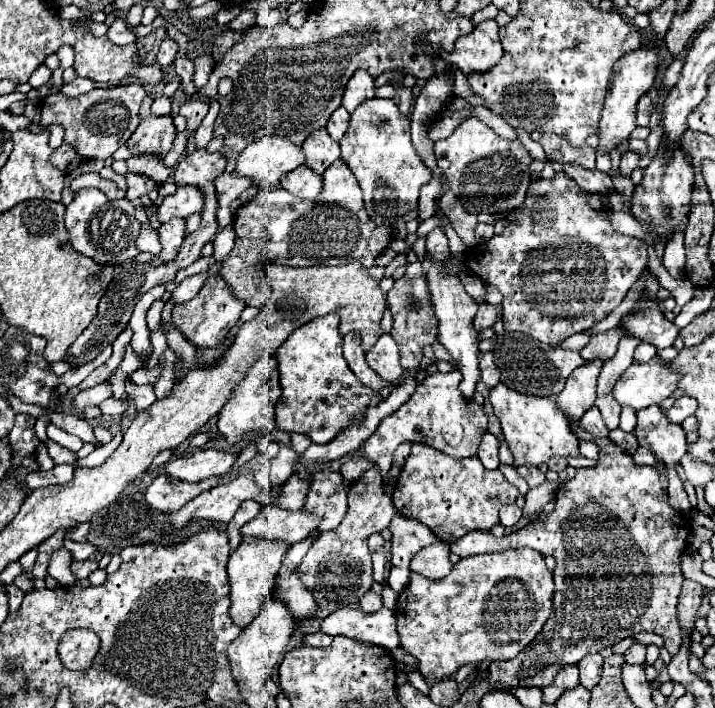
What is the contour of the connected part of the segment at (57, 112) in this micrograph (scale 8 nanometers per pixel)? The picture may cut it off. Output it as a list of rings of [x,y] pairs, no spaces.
[[[141,84],[95,88],[77,98],[67,98],[61,92],[47,96],[41,102],[41,124],[61,124],[65,128],[65,142],[69,142],[79,156],[91,160],[107,160],[123,146],[139,126],[139,106],[147,90]]]

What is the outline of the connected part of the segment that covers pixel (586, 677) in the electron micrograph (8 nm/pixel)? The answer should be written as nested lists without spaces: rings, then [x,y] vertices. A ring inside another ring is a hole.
[[[587,654],[587,656],[577,664],[577,666],[579,666],[581,686],[585,686],[587,690],[591,690],[593,686],[597,686],[599,678],[601,678],[601,664],[603,664],[601,654]]]

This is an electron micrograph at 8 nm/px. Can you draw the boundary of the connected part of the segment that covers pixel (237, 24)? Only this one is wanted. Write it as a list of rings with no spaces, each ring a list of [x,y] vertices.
[[[243,10],[243,12],[233,20],[233,26],[229,26],[229,30],[239,32],[239,30],[245,30],[245,28],[249,28],[249,26],[253,26],[253,24],[255,24],[255,14]]]

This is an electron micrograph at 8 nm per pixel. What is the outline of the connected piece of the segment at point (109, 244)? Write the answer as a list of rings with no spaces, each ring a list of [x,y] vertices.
[[[85,188],[75,194],[65,212],[65,228],[75,252],[93,258],[101,266],[119,266],[139,254],[135,240],[139,238],[141,222],[135,218],[135,206],[125,198],[109,200],[97,188]]]

